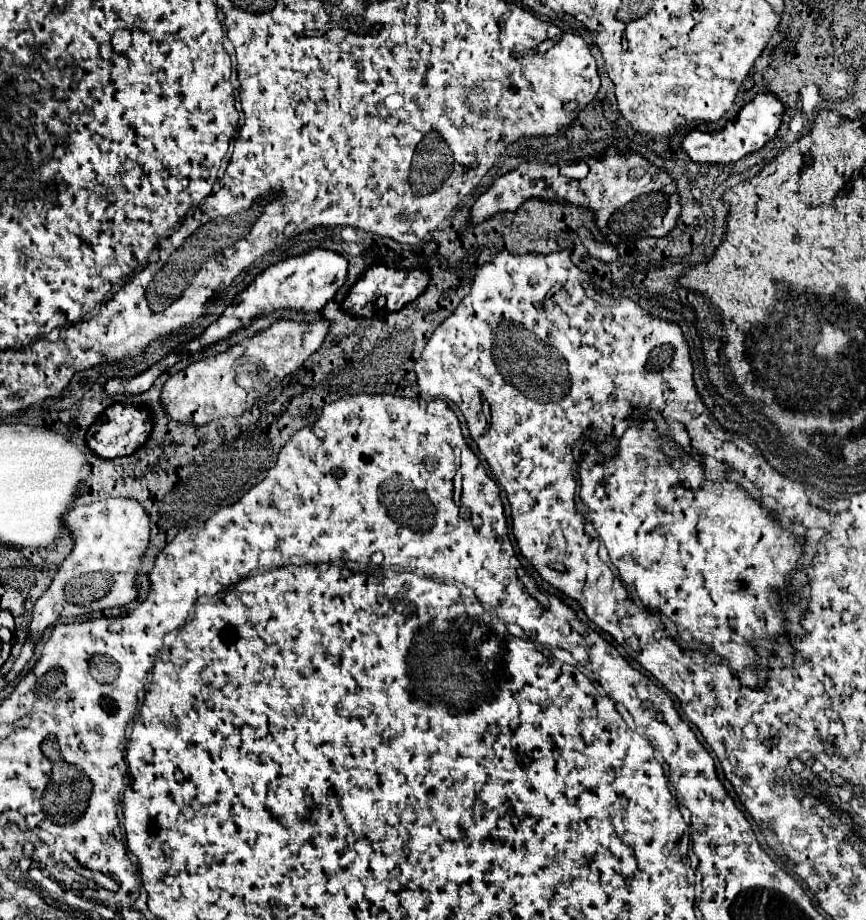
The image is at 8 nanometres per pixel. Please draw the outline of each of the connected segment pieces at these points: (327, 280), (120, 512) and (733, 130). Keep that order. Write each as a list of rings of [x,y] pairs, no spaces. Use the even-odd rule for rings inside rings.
[[[311,249],[307,253],[287,257],[267,271],[263,271],[257,279],[237,295],[235,311],[241,317],[243,327],[251,323],[253,317],[267,315],[275,309],[297,309],[297,311],[319,311],[325,303],[329,303],[335,293],[341,289],[347,277],[347,263],[343,255],[327,249]]]
[[[111,497],[91,505],[79,505],[65,515],[65,525],[75,535],[75,545],[57,569],[51,587],[37,599],[31,621],[33,633],[45,631],[65,617],[75,619],[93,611],[127,605],[139,597],[135,583],[151,537],[151,515],[141,501]]]
[[[759,93],[753,101],[749,101],[749,105],[745,105],[739,111],[735,119],[729,119],[723,129],[719,131],[695,129],[683,139],[681,147],[695,163],[733,163],[749,153],[759,151],[769,139],[773,139],[781,125],[783,113],[785,113],[785,105],[775,93]]]

